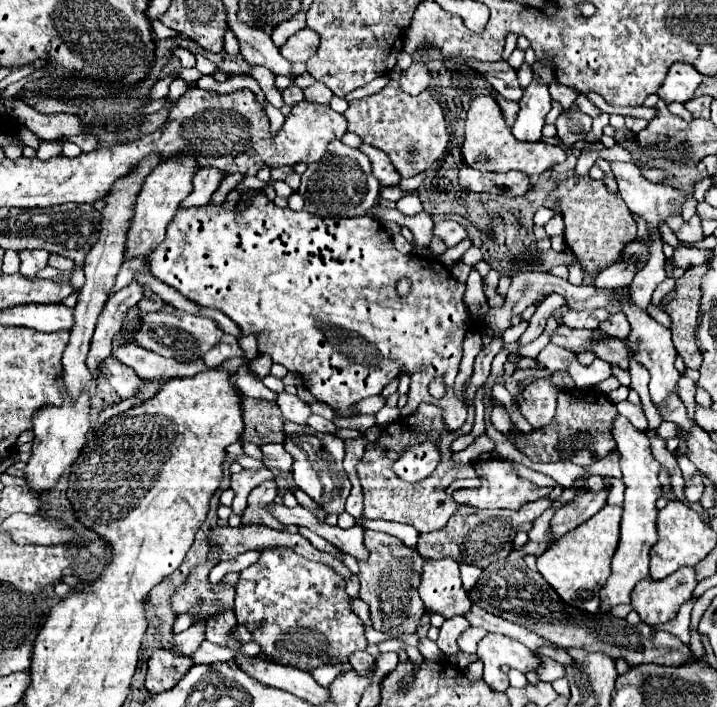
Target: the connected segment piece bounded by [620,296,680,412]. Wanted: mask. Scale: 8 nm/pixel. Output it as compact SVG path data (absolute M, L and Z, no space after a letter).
M628 296L620 298L622 304L622 312L628 316L628 322L632 324L632 332L630 332L630 340L638 340L638 360L648 368L652 380L650 380L650 396L652 402L656 406L656 410L660 412L660 406L664 402L664 398L668 398L668 394L678 394L678 380L680 380L680 372L674 368L674 358L676 358L676 348L672 344L670 338L670 330L660 326L652 316L648 316L646 312L638 310Z

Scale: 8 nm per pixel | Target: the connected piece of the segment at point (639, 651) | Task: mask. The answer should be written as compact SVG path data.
M534 526L530 530L530 542L526 542L522 548L512 550L506 558L500 558L492 562L486 570L482 570L476 586L470 592L470 600L478 604L482 610L496 614L508 622L526 626L528 630L536 632L538 636L562 646L562 648L582 648L592 652L608 654L612 660L626 660L630 666L638 664L664 664L664 666L680 666L680 662L692 662L696 658L686 644L680 642L680 638L668 634L668 632L656 632L656 636L650 640L652 628L646 624L630 626L626 620L614 618L610 614L588 614L584 610L576 610L574 606L568 606L556 590L544 582L540 572L528 570L524 564L524 556L530 552L536 552L536 542L542 540L544 530L538 530Z

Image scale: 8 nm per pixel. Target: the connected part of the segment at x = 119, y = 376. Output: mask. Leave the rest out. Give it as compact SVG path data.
M114 356L106 358L100 370L102 370L102 374L108 376L112 388L118 392L120 398L132 398L138 392L138 388L144 384L142 378L136 378L136 372L132 368L124 366Z

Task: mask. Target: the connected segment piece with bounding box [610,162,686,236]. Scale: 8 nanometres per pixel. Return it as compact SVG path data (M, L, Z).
M610 162L610 168L616 176L616 182L618 182L618 190L620 190L620 196L622 200L626 202L626 206L636 212L638 216L642 216L646 220L646 228L648 228L648 236L654 236L654 234L660 234L660 226L666 222L668 216L674 216L674 214L682 214L682 208L686 204L686 194L684 190L680 188L672 188L668 184L652 184L648 182L642 174L640 174L640 168L636 164L628 164L628 162Z

